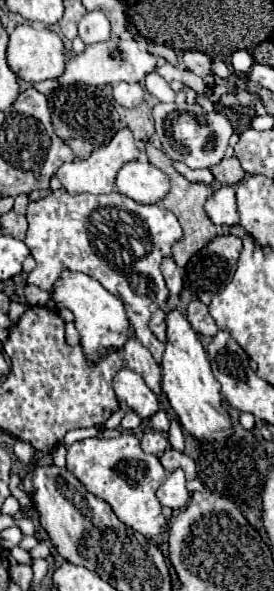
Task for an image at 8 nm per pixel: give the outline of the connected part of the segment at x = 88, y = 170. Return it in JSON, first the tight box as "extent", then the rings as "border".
{"extent":[56,127,140,195],"border":[[[122,127],[114,137],[112,141],[102,147],[102,149],[96,149],[88,159],[74,159],[72,163],[64,163],[56,177],[60,179],[60,183],[66,187],[68,193],[76,195],[76,193],[92,193],[92,195],[102,195],[102,193],[110,193],[114,189],[114,179],[116,179],[116,173],[120,171],[120,167],[128,161],[136,161],[140,155],[140,147],[132,135],[132,131],[128,127]]]}

